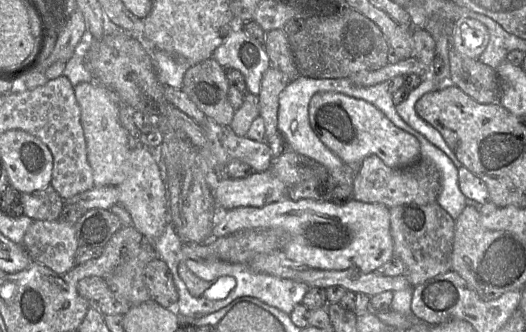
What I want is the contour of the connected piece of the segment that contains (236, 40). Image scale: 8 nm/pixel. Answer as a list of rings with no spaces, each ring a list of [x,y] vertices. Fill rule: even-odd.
[[[234,25],[227,39],[212,54],[223,68],[235,68],[245,77],[249,93],[258,96],[261,81],[271,66],[264,45],[249,37],[240,25]]]

